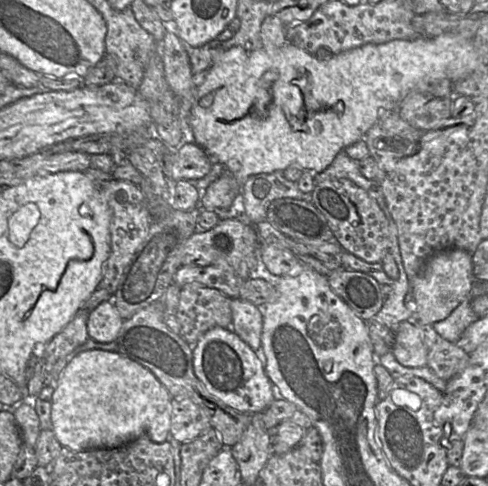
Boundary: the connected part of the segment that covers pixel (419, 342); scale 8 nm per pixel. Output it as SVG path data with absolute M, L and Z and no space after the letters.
M412 320L404 321L398 326L392 353L402 366L426 366L428 349L423 331Z

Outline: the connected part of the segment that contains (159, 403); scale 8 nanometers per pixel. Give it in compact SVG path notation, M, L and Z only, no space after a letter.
M94 349L79 353L78 355L69 359L66 367L60 375L59 381L53 385L54 392L52 395L51 405L52 430L62 447L68 448L72 451L103 448L112 449L118 448L142 436L146 436L154 443L163 443L167 441L166 439L170 434L171 395L150 370L141 364L118 354L117 352Z

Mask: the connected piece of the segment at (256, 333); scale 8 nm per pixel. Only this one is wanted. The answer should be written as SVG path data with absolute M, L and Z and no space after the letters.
M231 299L232 331L255 352L261 352L263 317L261 309L243 299Z

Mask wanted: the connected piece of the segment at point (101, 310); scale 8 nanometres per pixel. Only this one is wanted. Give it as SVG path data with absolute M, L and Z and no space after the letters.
M112 300L100 303L90 312L87 320L89 338L99 343L110 343L117 339L124 320Z

